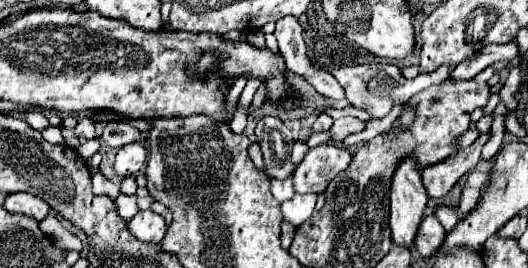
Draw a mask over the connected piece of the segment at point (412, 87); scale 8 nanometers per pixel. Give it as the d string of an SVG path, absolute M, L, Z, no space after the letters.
M374 62L374 64L364 64L364 66L350 66L350 68L334 68L332 76L340 82L340 86L346 92L346 100L360 110L366 110L372 118L384 118L396 104L408 102L414 94L420 90L426 90L428 86L440 84L448 76L448 66L430 72L430 74L418 74L414 80L408 80L402 76L400 68L394 64L384 64L384 62Z

